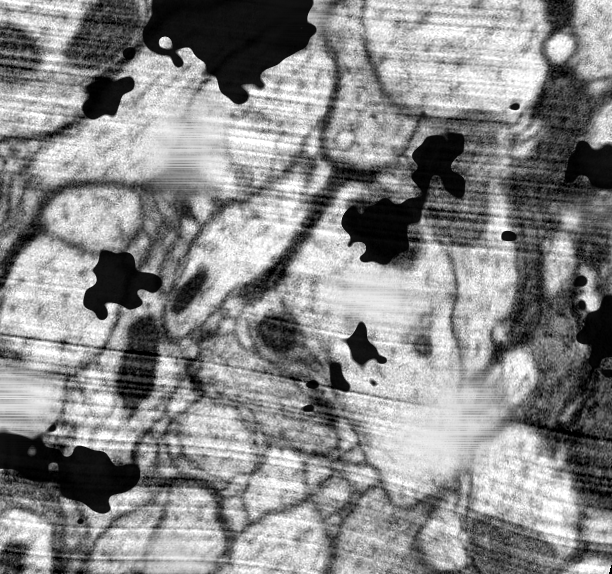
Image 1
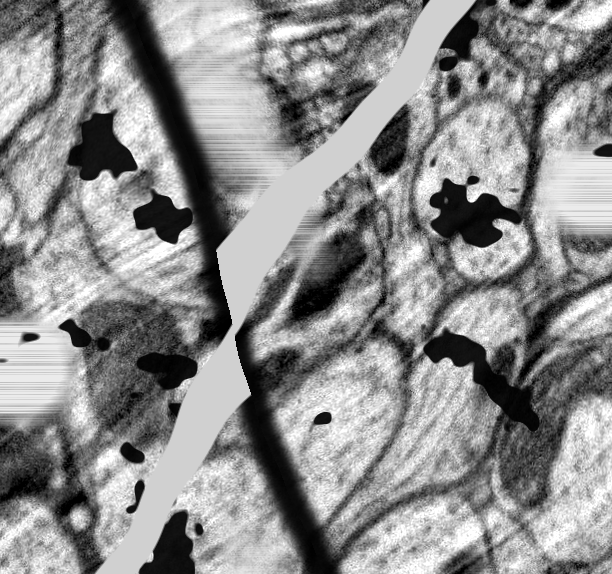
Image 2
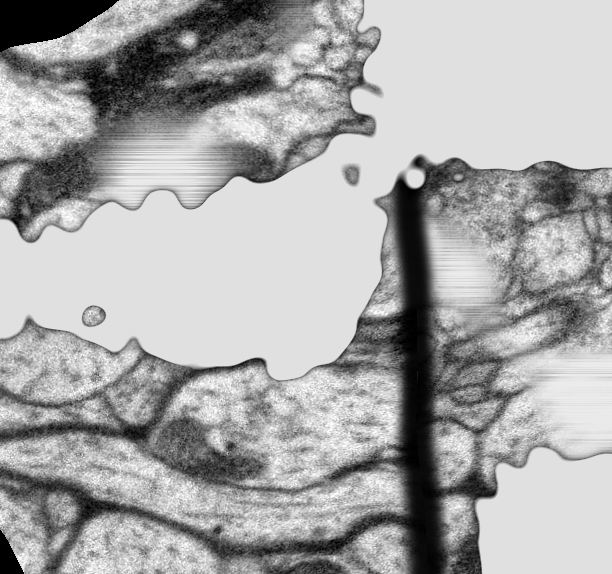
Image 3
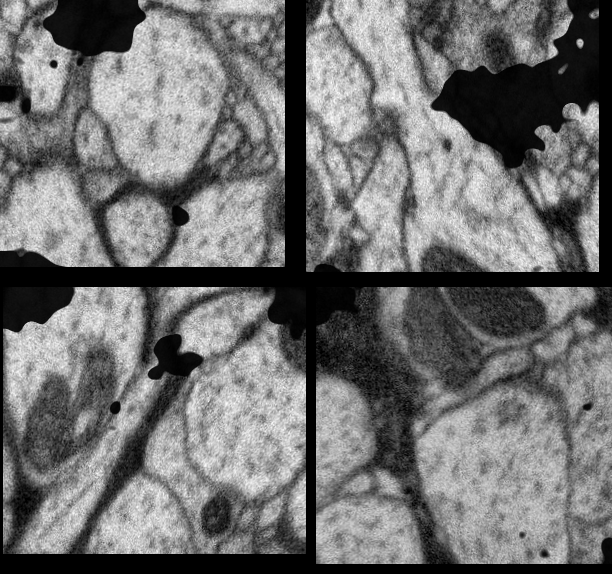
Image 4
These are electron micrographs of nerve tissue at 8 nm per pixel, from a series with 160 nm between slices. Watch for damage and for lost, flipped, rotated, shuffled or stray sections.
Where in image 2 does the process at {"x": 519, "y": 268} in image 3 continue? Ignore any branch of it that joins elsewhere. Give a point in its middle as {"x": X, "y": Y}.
{"x": 233, "y": 14}

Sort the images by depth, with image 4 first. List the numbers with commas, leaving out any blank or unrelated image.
4, 3, 1, 2

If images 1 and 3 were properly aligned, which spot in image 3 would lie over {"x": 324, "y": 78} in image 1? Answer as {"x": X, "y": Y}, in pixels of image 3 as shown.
{"x": 172, "y": 385}

